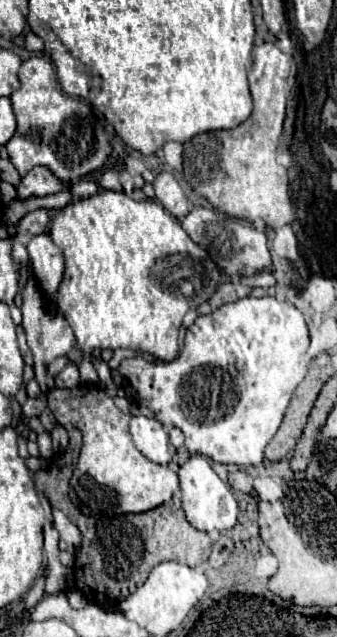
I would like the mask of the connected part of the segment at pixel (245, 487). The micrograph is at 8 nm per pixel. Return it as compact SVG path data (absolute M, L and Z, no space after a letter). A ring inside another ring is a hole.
M233 471L233 473L229 473L229 485L231 485L235 491L243 491L243 493L255 495L253 479L251 479L245 471Z

